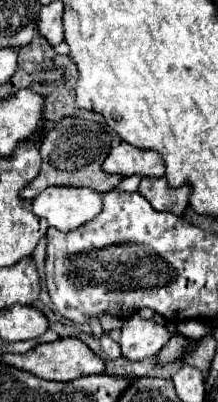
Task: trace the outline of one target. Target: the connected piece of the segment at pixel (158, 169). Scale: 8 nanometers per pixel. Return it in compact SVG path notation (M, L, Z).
M118 143L108 153L106 161L102 163L106 173L118 173L122 177L142 175L142 177L162 177L164 175L164 161L162 155L152 149L136 149L128 143Z

